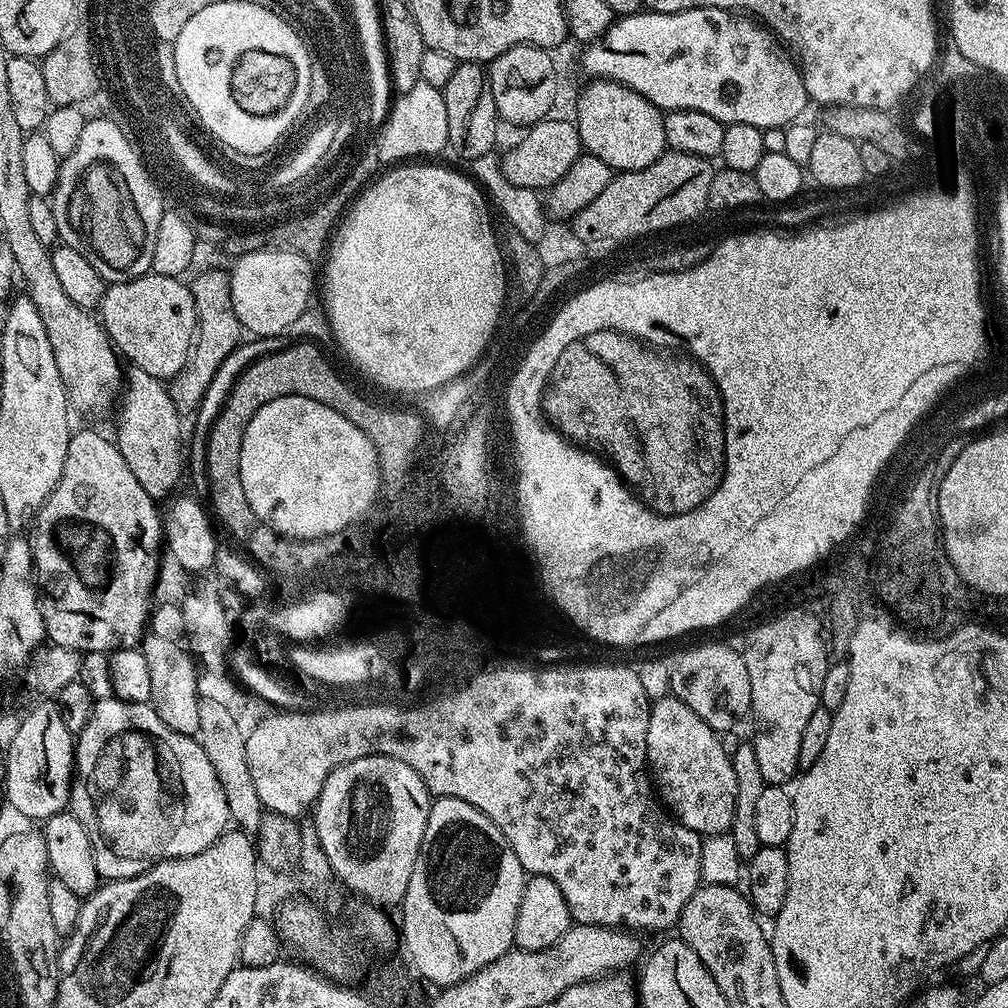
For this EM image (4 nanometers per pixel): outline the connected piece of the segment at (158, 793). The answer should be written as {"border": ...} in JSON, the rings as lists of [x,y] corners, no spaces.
{"border":[[[115,698],[95,701],[86,726],[74,740],[74,776],[70,811],[78,818],[78,822],[82,822],[82,826],[86,830],[86,834],[92,843],[96,869],[100,871],[101,877],[105,881],[134,878],[138,874],[150,870],[154,864],[171,862],[183,856],[198,854],[210,847],[230,824],[226,795],[223,793],[222,784],[219,782],[217,774],[215,774],[210,758],[206,758],[206,750],[202,750],[199,739],[183,736],[174,730],[170,730],[170,726],[166,726],[166,722],[162,722],[162,718],[158,718],[158,714],[152,709],[151,703],[135,704]]]}

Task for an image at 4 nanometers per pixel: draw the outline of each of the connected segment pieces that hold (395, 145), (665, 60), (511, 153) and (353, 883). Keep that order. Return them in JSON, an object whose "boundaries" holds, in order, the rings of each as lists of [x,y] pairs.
{"boundaries":[[[[423,82],[416,84],[414,90],[399,93],[391,101],[374,141],[374,151],[379,156],[379,163],[384,166],[396,166],[417,158],[432,158],[435,152],[445,151],[448,147],[444,93]]],[[[691,8],[681,12],[654,12],[651,10],[641,10],[632,16],[619,17],[606,30],[606,34],[593,44],[587,45],[583,49],[584,57],[580,64],[584,67],[584,72],[588,78],[597,80],[613,80],[619,84],[625,84],[630,90],[642,94],[661,110],[673,112],[674,110],[702,110],[702,114],[710,114],[710,118],[718,118],[725,126],[746,122],[746,126],[758,126],[759,128],[784,128],[785,126],[799,121],[804,112],[804,107],[809,107],[808,91],[804,85],[804,79],[800,69],[787,48],[780,43],[779,39],[765,25],[741,14],[735,10],[727,8]]],[[[547,117],[531,125],[520,144],[512,147],[501,157],[505,177],[516,187],[528,188],[540,192],[551,189],[568,172],[570,166],[583,153],[581,136],[573,121]]],[[[367,756],[338,766],[326,778],[314,805],[318,842],[337,881],[354,895],[368,900],[364,902],[369,905],[384,910],[391,909],[391,904],[399,905],[406,894],[406,886],[410,886],[410,874],[414,862],[418,862],[418,850],[422,846],[422,834],[426,834],[426,818],[431,809],[428,788],[406,762],[389,756]]]]}

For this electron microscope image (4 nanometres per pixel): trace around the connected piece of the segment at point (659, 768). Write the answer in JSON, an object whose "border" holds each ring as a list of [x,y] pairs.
{"border":[[[666,695],[651,705],[647,723],[647,767],[657,795],[680,824],[694,830],[702,838],[725,835],[732,827],[734,802],[737,798],[737,783],[729,751],[722,746],[721,737],[712,727],[702,721],[694,710],[674,695]]]}

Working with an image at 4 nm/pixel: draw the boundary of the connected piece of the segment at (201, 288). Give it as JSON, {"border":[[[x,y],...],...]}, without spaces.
{"border":[[[212,270],[210,274],[193,279],[190,284],[192,297],[196,303],[196,338],[192,355],[186,367],[170,382],[172,401],[181,414],[195,413],[203,400],[200,392],[206,394],[215,372],[222,362],[242,342],[242,325],[236,308],[231,305],[231,282],[229,273]]]}

